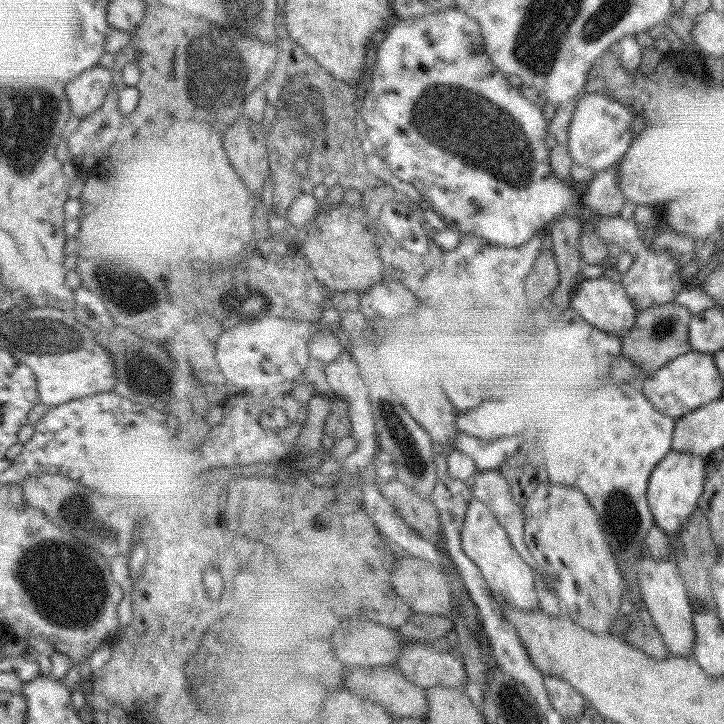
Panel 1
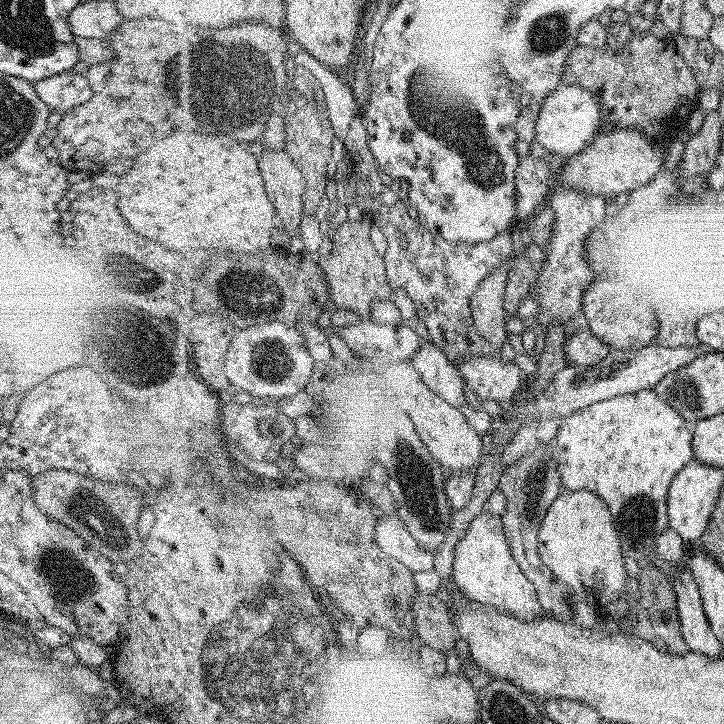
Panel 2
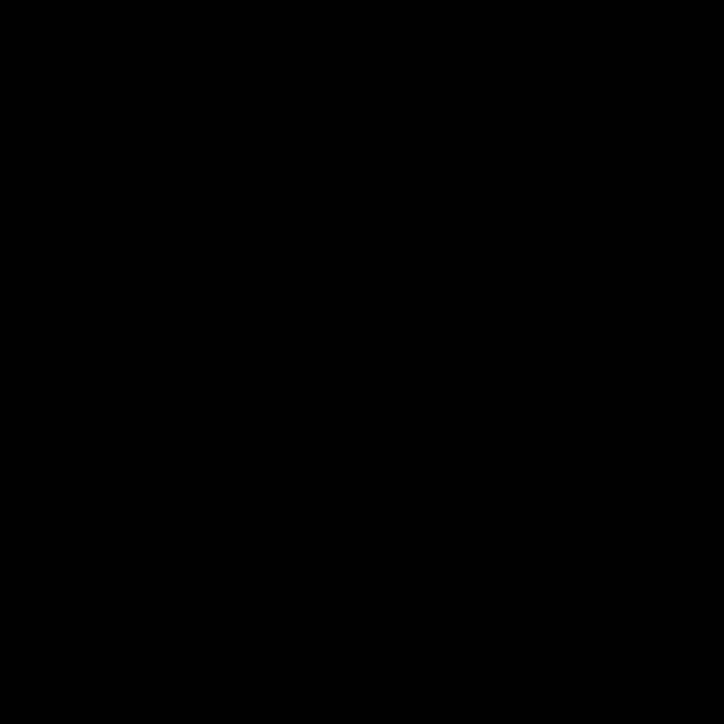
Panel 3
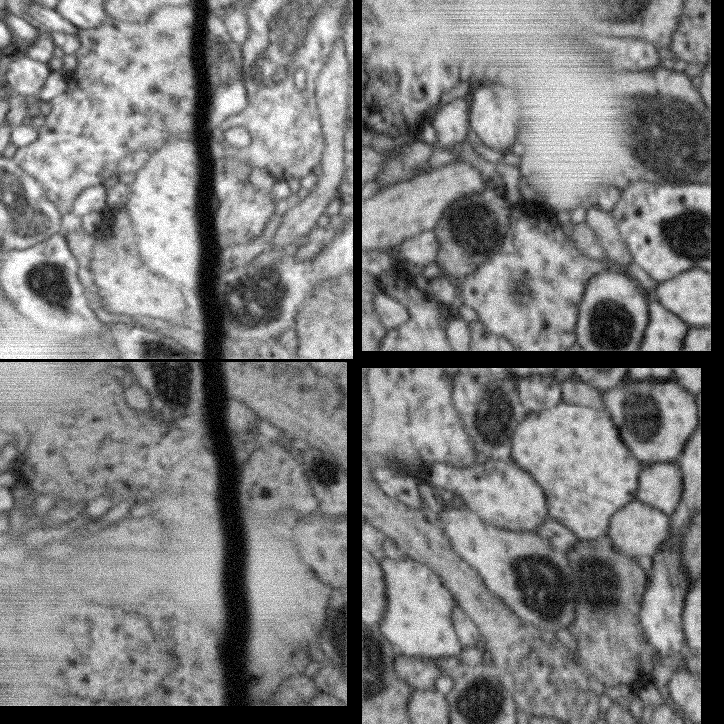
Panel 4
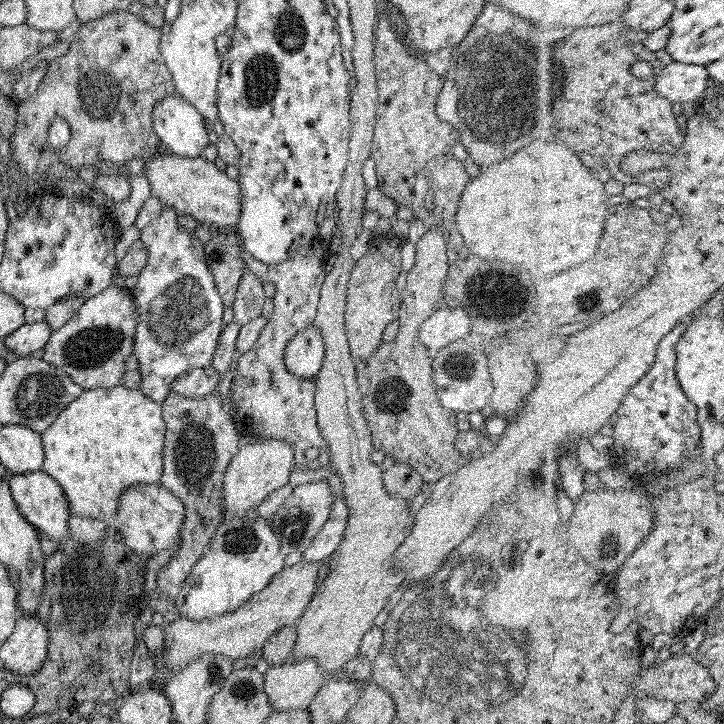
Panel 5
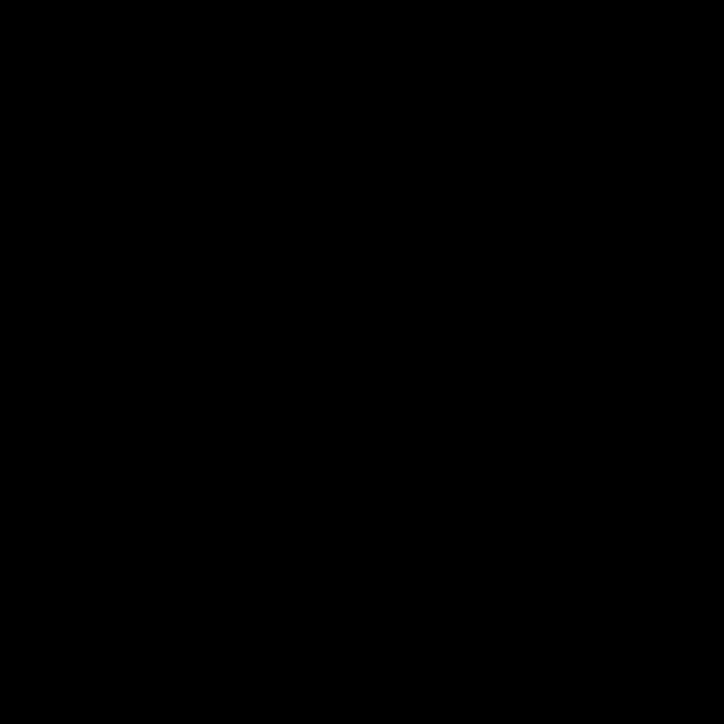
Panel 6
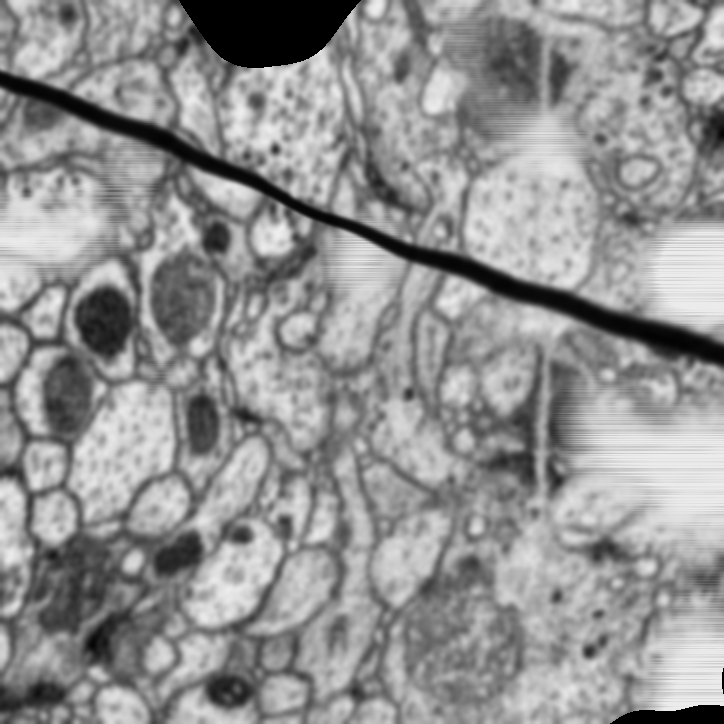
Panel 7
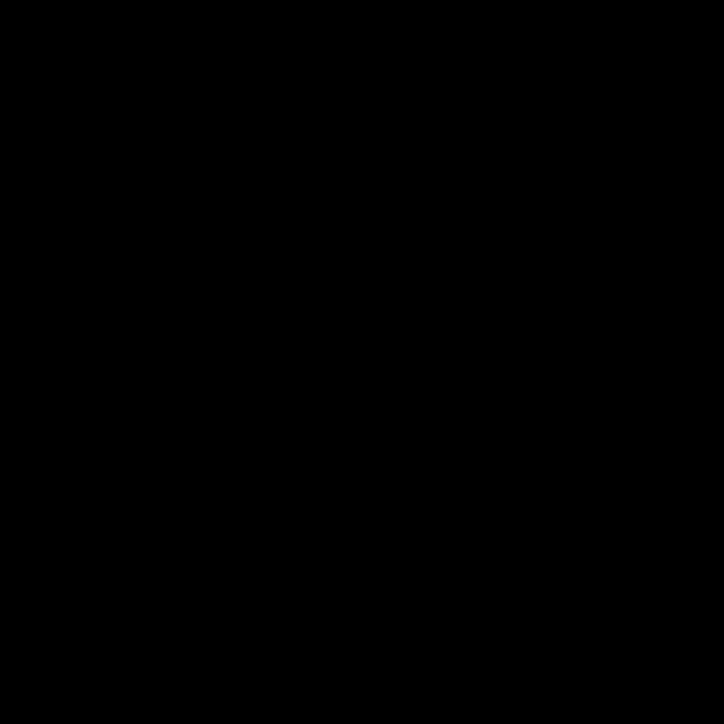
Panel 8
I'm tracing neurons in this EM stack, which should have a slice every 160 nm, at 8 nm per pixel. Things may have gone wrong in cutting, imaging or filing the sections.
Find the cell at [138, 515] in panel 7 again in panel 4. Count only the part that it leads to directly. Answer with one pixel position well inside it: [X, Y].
[506, 496]

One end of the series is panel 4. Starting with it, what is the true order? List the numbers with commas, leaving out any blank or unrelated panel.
4, 7, 5, 2, 1

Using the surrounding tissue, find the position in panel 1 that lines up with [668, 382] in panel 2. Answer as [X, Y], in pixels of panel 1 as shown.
[651, 382]

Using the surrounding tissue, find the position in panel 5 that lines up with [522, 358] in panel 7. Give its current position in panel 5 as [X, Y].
[523, 381]

